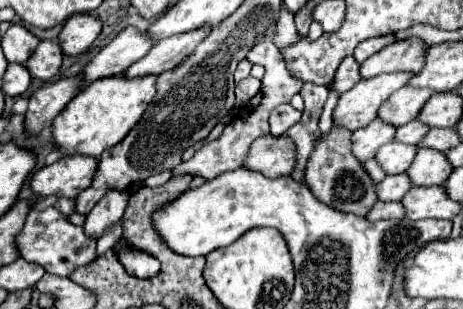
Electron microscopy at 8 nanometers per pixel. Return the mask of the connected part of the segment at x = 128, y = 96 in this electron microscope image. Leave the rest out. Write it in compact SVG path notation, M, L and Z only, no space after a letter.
M112 76L92 82L78 92L72 102L52 122L52 144L66 156L82 154L98 158L104 150L116 146L136 126L144 114L144 102L150 102L156 94L156 76L128 80L124 76Z

